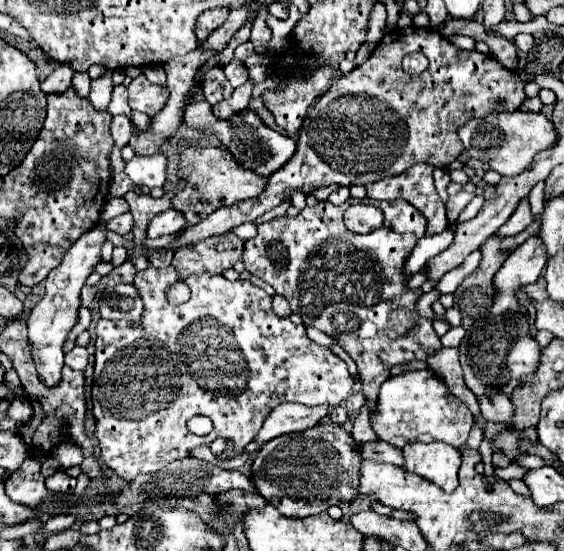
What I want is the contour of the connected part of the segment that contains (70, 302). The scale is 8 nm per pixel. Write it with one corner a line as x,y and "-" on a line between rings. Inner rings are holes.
97,225
81,239
77,239
71,249
67,251
65,259
59,267
55,267
47,279
45,279
45,295
43,299
33,307
27,323
29,323
29,341
33,347
33,359
37,363
39,377
45,385
55,387
61,381
61,367
63,367
63,343
69,331
77,325
77,313
81,307
81,289
85,285
85,279
93,273
95,265
101,261
101,247
105,245
105,227

